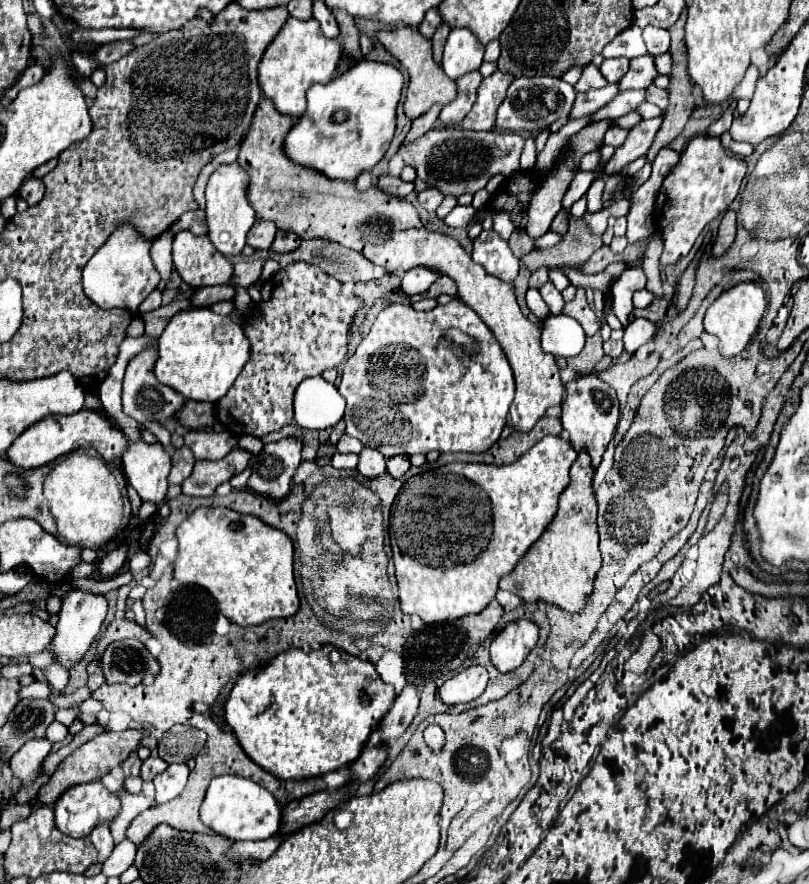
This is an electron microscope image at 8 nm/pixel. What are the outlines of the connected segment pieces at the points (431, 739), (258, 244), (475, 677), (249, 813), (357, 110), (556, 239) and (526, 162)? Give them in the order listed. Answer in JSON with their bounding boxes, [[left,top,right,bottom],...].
[[424,725,444,749],[248,219,276,251],[440,665,488,705],[200,775,282,841],[286,59,404,181],[534,231,561,248],[520,139,536,171]]

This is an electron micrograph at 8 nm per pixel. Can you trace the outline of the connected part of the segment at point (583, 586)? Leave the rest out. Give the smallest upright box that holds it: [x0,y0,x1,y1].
[500,449,600,611]

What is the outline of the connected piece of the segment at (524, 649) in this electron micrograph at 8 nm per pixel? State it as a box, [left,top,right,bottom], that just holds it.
[490,619,540,673]

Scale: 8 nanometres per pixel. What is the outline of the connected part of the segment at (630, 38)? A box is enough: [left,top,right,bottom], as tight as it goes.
[604,25,646,59]

